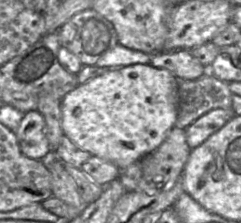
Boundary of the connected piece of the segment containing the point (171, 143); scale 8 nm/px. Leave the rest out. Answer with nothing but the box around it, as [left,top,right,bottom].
[119,127,191,195]

